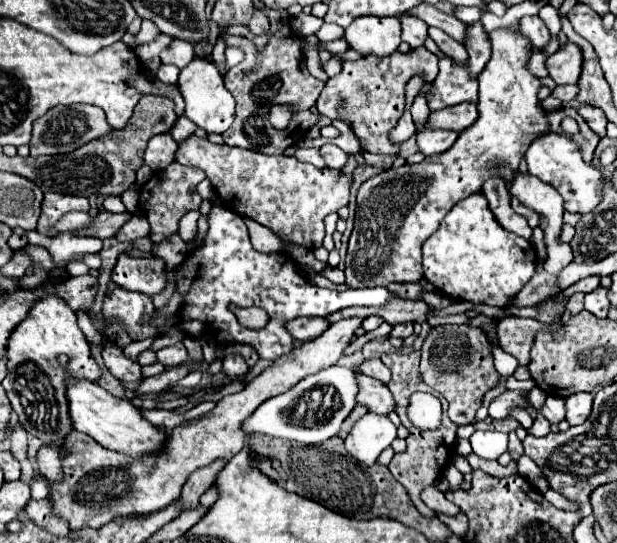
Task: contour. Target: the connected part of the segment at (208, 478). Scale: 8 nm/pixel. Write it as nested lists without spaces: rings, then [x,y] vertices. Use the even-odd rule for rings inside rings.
[[[215,460],[215,464],[203,466],[187,478],[183,492],[181,492],[181,500],[187,510],[193,510],[199,506],[199,496],[213,486],[215,476],[225,468],[225,464],[227,464],[227,460]]]

